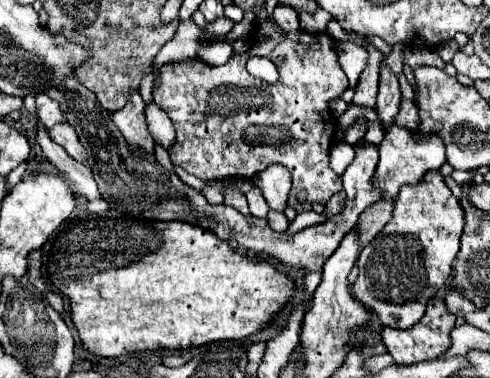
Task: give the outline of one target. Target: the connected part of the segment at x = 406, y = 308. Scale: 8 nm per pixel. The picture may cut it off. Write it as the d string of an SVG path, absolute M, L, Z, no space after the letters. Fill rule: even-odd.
M439 171L425 173L417 185L401 187L393 205L393 219L359 255L359 277L353 285L353 297L375 311L383 325L411 327L425 315L427 301L451 277L463 225L463 207L451 195Z

